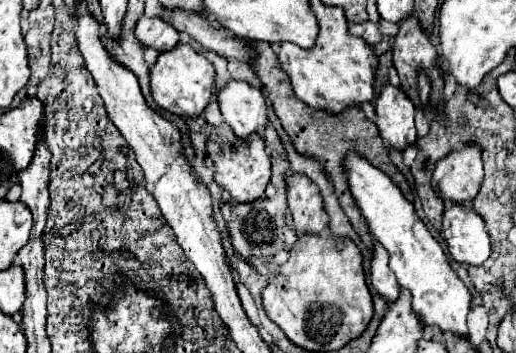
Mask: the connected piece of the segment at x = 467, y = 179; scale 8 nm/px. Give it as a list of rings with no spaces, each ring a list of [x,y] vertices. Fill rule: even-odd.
[[[469,143],[461,149],[453,149],[447,157],[437,161],[431,177],[433,189],[443,201],[463,203],[475,199],[483,181],[481,149]]]

